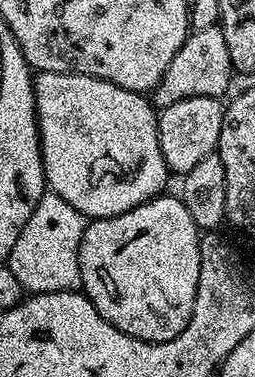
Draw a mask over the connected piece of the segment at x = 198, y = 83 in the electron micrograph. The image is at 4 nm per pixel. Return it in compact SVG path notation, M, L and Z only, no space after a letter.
M219 26L192 31L188 40L174 53L170 69L162 75L162 81L150 92L150 99L157 108L163 109L186 97L220 97L234 76L230 61L230 49L226 49L226 37Z

